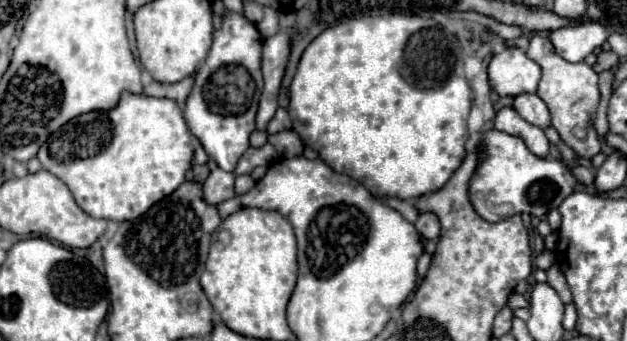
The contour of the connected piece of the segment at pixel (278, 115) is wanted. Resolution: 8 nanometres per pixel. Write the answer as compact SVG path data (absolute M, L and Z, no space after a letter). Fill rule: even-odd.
M279 108L275 112L275 116L273 116L273 120L269 122L267 132L275 134L275 132L281 132L281 130L289 130L289 128L291 128L291 118L289 118L289 114L283 108Z

